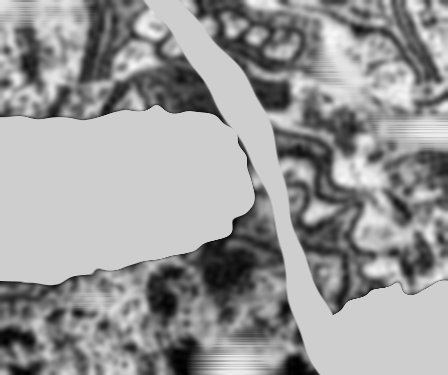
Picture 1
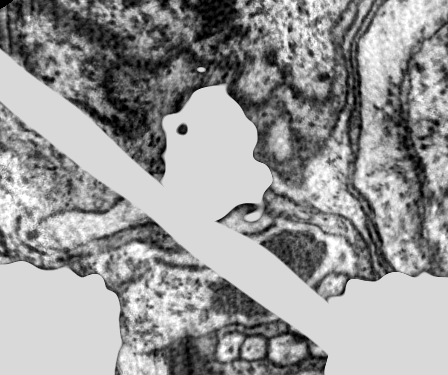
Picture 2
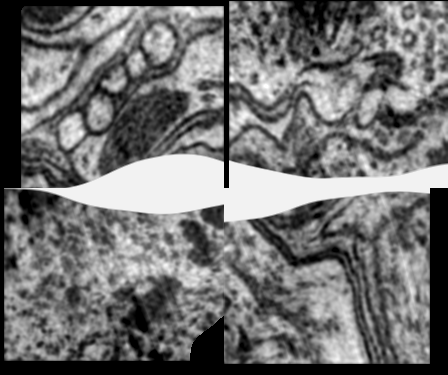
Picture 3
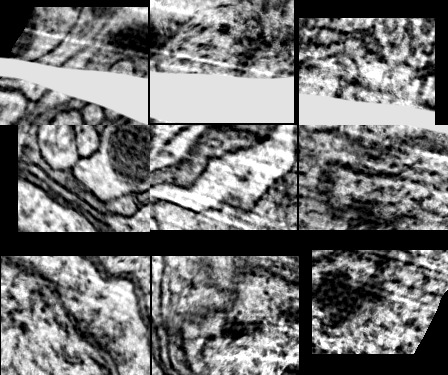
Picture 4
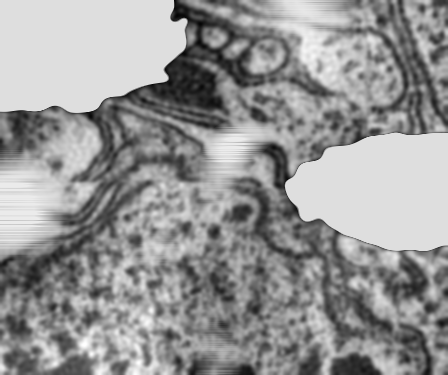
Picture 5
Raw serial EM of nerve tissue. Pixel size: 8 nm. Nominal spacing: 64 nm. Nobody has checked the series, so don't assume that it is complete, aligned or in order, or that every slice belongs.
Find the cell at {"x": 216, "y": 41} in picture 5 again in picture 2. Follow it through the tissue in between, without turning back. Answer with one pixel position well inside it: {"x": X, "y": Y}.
{"x": 285, "y": 349}

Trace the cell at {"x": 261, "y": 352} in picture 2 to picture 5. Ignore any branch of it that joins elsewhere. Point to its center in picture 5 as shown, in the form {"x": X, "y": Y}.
{"x": 238, "y": 46}

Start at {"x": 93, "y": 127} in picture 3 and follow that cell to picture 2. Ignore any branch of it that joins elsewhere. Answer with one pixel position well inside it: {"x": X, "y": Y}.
{"x": 328, "y": 290}

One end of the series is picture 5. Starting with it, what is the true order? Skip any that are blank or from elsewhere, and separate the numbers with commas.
5, 3, 1, 4, 2

